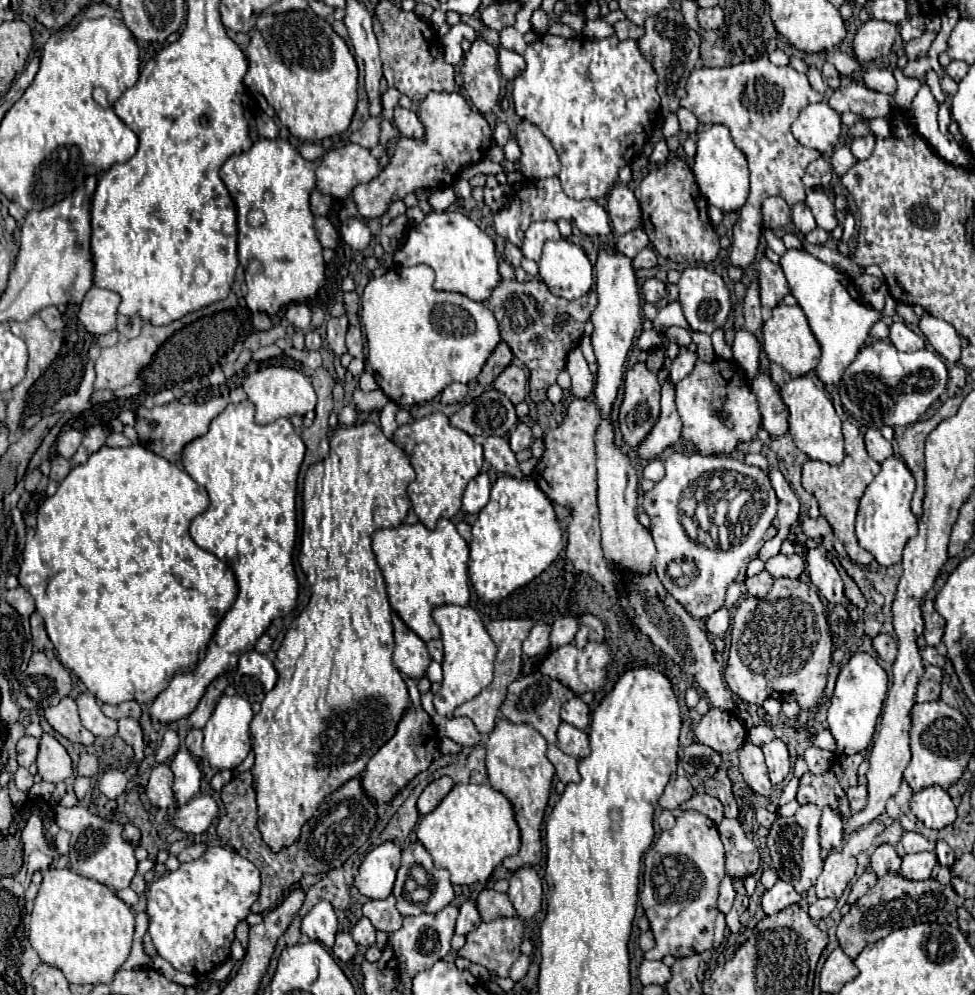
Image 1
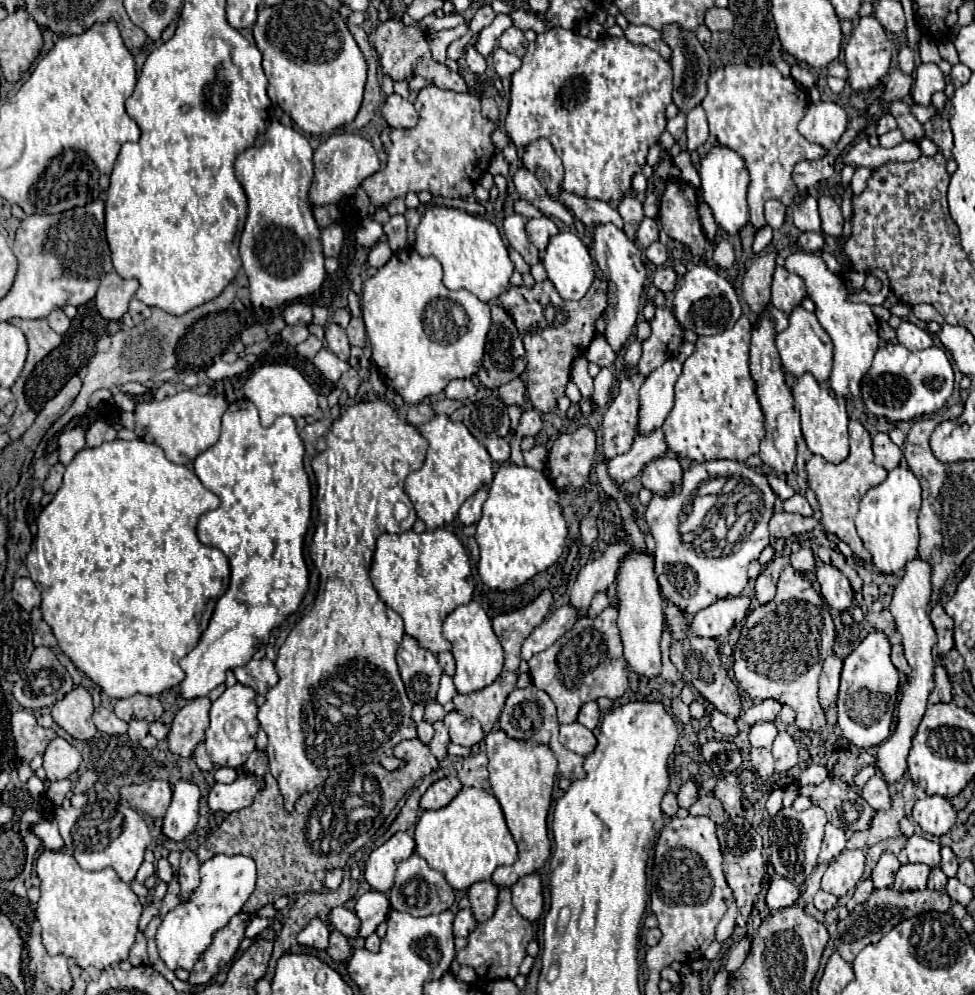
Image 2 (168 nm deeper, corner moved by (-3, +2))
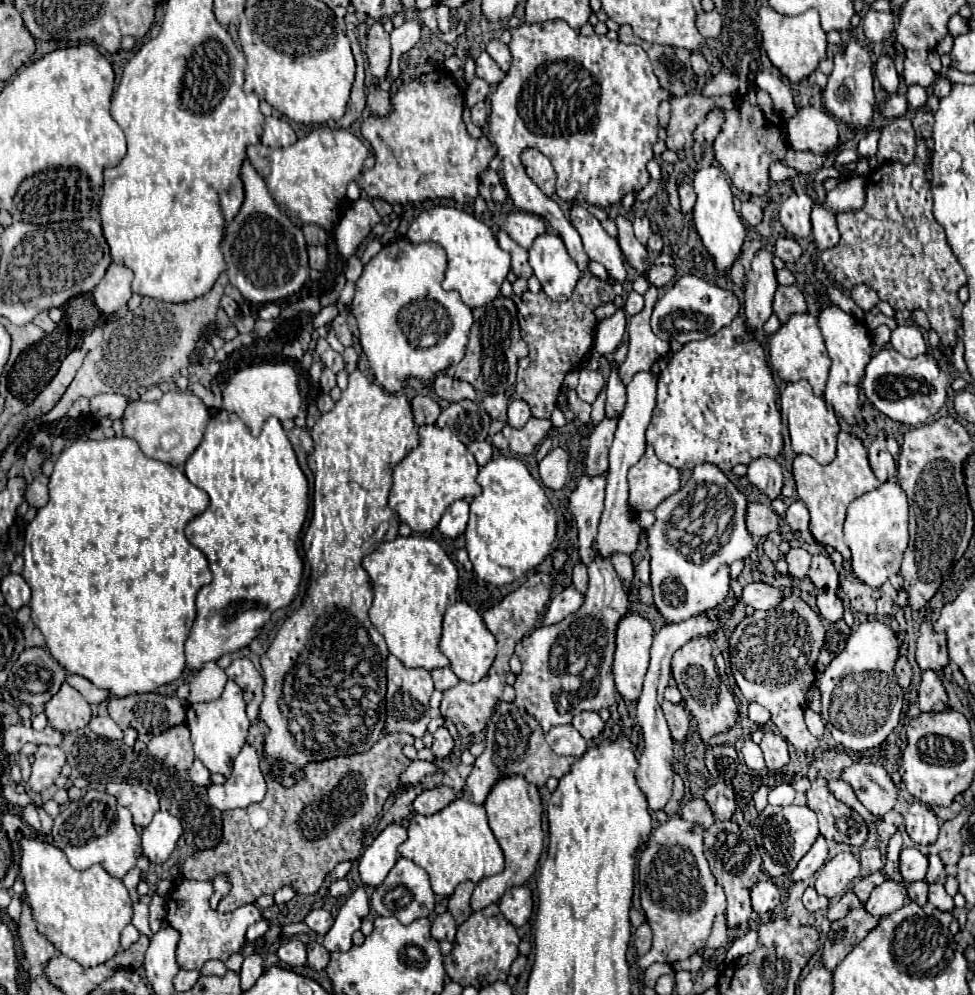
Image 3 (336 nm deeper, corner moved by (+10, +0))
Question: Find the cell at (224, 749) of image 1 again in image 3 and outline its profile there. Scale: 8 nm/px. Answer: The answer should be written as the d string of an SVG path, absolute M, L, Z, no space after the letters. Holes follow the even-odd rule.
M227 681L225 691L221 693L219 699L209 701L209 703L189 705L187 707L187 727L191 731L195 757L201 759L201 763L211 773L221 773L229 777L233 771L233 759L241 751L247 739L247 731L251 727L247 713L245 713L245 701L243 701L241 687L235 681Z

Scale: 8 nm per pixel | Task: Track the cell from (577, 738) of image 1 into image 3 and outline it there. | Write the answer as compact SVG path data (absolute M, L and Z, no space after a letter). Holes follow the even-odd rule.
M557 725L547 733L547 743L557 755L581 757L587 749L587 741L573 725Z

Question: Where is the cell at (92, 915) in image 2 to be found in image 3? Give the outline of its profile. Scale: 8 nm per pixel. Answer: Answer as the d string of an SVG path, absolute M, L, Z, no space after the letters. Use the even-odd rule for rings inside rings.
M21 839L19 843L23 851L21 875L39 931L57 951L83 967L95 967L113 959L119 951L119 935L133 917L129 891L123 881L111 877L101 865L75 871L65 853L43 839Z

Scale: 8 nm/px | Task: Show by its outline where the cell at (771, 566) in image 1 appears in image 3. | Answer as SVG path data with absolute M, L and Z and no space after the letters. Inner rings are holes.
M791 549L787 553L787 563L789 563L789 575L791 577L805 577L807 571L809 571L809 565L811 565L811 553L805 551L805 549Z

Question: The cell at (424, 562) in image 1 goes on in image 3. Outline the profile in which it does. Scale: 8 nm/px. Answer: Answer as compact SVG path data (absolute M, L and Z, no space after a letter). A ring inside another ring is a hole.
M421 535L397 537L395 541L381 543L367 555L363 567L375 591L369 619L387 641L389 651L407 667L421 667L427 671L449 667L447 657L439 649L439 639L443 613L457 597L457 567L441 545Z

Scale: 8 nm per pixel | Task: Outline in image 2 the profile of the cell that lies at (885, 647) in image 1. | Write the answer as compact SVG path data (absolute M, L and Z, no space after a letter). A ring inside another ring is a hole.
M894 643L892 645L892 663L894 663L894 667L900 671L900 673L904 673L904 675L908 675L910 673L910 667L908 667L908 663L906 663L906 659L904 659L904 651L902 651L902 645L900 643Z

